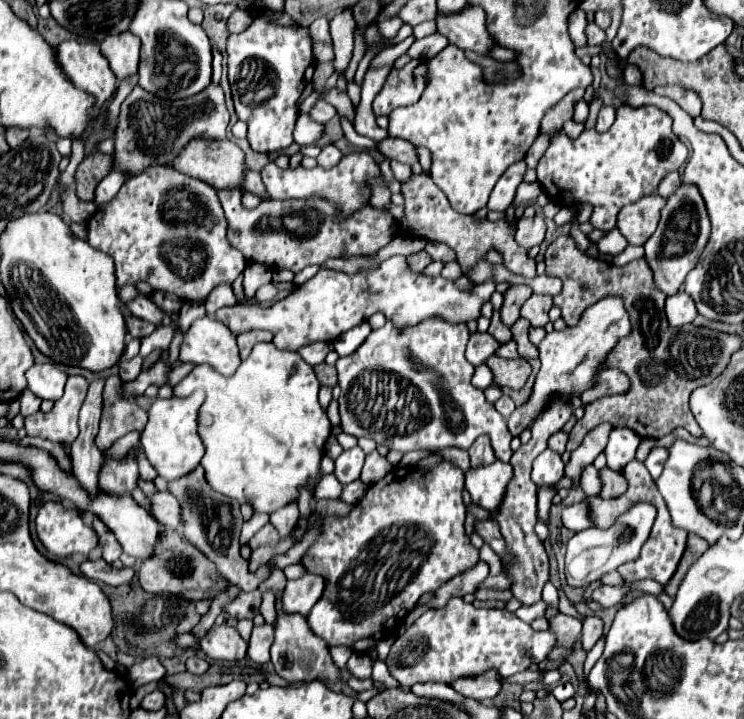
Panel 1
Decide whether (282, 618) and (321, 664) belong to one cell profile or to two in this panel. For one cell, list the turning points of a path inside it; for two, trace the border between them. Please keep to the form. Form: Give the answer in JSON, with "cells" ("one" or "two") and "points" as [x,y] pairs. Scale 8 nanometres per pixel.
{"cells":"one","points":[[299,655]]}

